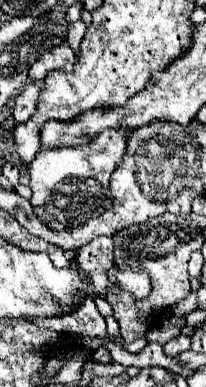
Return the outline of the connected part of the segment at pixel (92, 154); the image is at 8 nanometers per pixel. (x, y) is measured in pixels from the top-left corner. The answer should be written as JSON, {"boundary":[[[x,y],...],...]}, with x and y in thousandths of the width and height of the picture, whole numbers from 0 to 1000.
{"boundary":[[[524,333],[466,349],[437,370],[398,370],[388,380],[301,380],[233,385],[175,401],[146,421],[146,488],[155,488],[155,540],[175,561],[243,581],[272,597],[379,587],[417,576],[437,561],[495,556],[544,535],[534,504],[534,452],[573,432],[612,385],[602,339]]]}

